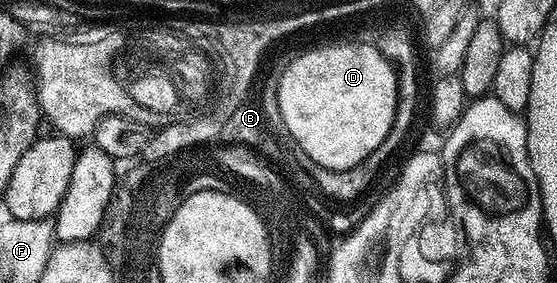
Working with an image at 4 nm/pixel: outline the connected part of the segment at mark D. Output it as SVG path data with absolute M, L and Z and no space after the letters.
M314 46L311 51L302 50L297 53L297 63L293 63L293 67L289 67L289 75L285 75L285 79L281 82L281 107L283 108L283 118L289 119L287 129L290 131L291 137L303 147L303 152L307 153L311 160L322 167L336 171L351 169L351 165L359 165L359 161L363 161L372 151L379 149L383 137L387 137L393 124L397 101L397 73L393 70L392 65L385 60L383 53L375 47L337 47L326 51L324 48Z

